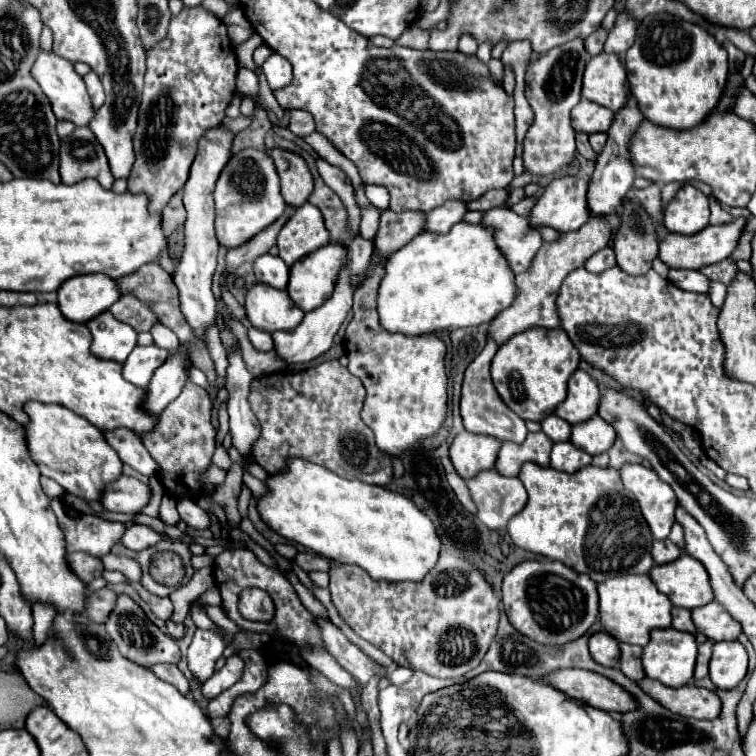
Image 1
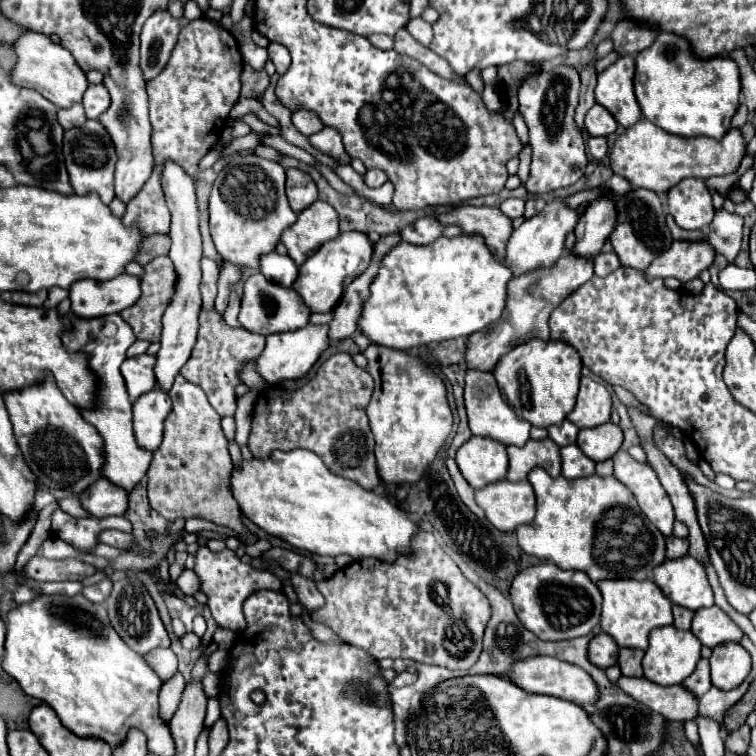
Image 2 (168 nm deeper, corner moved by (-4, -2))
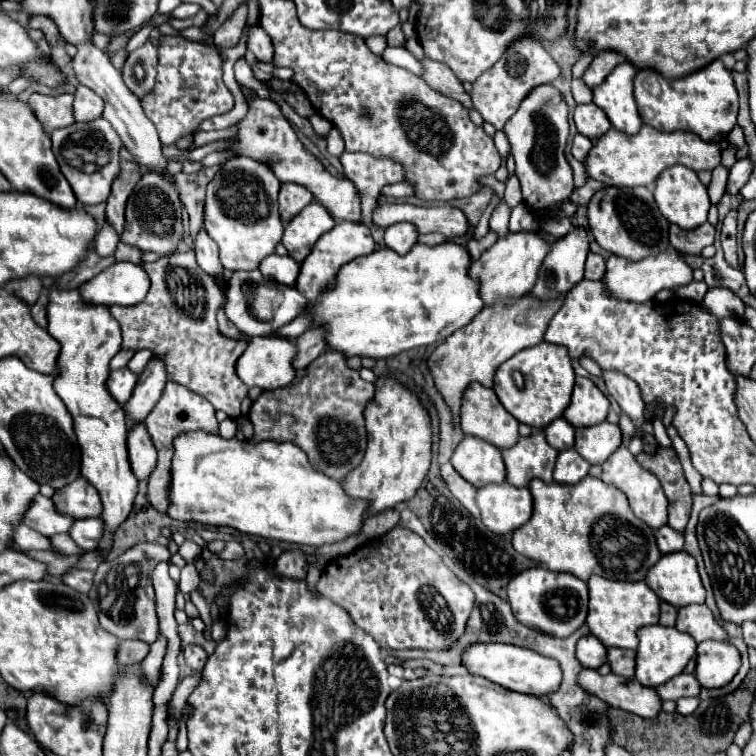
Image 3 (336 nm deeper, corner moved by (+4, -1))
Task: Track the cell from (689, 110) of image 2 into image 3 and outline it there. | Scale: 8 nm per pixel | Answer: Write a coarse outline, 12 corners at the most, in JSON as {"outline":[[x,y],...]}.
{"outline":[[721,59],[683,79],[635,75],[643,123],[717,143],[737,125]]}

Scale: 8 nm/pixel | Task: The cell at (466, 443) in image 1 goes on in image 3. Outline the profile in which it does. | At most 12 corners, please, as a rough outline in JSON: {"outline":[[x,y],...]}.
{"outline":[[465,437],[451,465],[477,489],[505,481],[501,451]]}

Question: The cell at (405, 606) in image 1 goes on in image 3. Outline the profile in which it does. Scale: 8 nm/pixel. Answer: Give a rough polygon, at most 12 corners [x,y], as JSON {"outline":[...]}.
{"outline":[[403,527],[317,589],[381,649],[451,649],[469,585]]}

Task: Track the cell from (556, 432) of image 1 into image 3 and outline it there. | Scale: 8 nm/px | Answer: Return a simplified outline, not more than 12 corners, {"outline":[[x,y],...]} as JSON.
{"outline":[[563,417],[551,421],[547,443],[563,451],[573,447],[575,429]]}

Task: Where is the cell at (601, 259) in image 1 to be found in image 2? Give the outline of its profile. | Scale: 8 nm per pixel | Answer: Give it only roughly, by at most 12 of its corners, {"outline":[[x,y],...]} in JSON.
{"outline":[[615,252],[597,254],[593,258],[595,276],[607,276],[617,270]]}

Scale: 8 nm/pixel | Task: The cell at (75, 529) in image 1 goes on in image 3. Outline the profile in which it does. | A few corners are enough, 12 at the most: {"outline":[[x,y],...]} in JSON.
{"outline":[[37,495],[25,525],[45,537],[67,533],[73,517],[57,511],[53,499]]}

